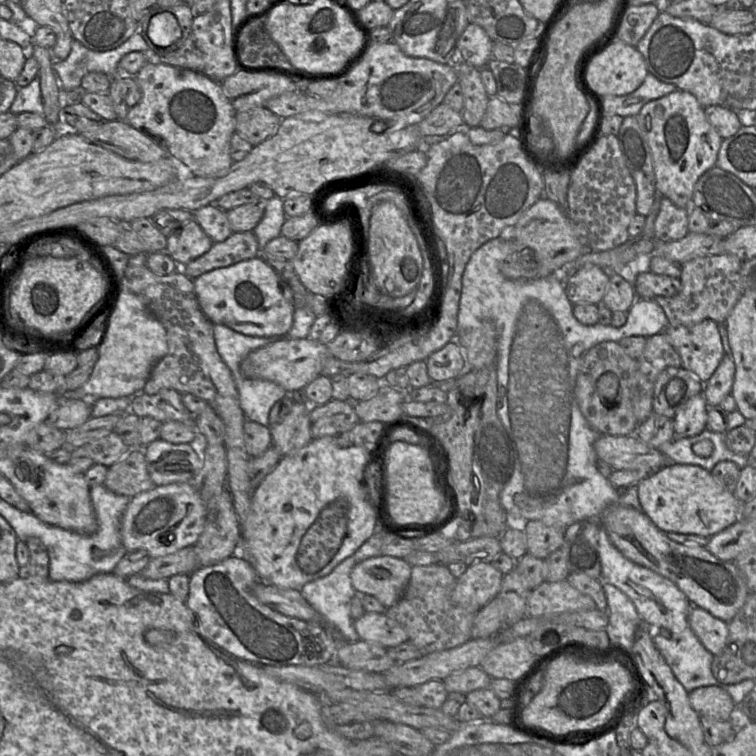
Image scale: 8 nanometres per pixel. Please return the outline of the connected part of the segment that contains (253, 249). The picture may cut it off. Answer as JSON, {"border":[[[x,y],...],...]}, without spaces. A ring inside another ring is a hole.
{"border":[[[253,231],[233,232],[226,240],[214,242],[203,255],[180,266],[185,275],[195,279],[205,272],[227,267],[260,255]]]}

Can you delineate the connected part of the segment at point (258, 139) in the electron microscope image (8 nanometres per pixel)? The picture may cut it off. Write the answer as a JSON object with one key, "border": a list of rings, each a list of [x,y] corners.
{"border":[[[264,106],[253,107],[236,114],[236,133],[253,147],[273,136],[281,123],[281,117]]]}

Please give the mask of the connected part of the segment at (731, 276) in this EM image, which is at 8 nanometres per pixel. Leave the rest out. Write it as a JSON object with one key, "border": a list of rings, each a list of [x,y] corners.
{"border":[[[728,253],[698,257],[681,263],[681,291],[673,297],[654,298],[664,310],[669,325],[692,326],[705,319],[724,324],[742,295],[742,264],[743,261],[737,256]]]}

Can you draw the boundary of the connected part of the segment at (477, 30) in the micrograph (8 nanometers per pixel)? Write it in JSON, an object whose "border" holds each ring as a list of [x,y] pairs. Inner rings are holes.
{"border":[[[469,23],[457,40],[455,53],[471,66],[482,69],[492,58],[493,43],[481,26]]]}

